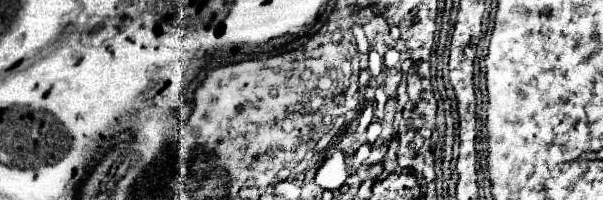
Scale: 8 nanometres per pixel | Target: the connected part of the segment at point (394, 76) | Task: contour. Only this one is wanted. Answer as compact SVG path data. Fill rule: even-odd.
M401 59L397 67L386 69L386 80L384 83L384 90L388 97L396 96L396 89L400 84L402 78L401 64L404 60Z

